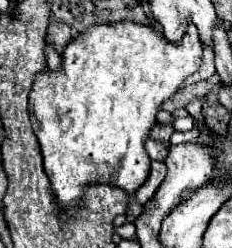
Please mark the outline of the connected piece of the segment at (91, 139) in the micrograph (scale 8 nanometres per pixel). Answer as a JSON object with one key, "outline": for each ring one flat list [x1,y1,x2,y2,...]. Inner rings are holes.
{"outline":[[118,22,94,26,80,34,64,48,62,58,64,66,60,72,48,70,36,76,30,92,30,120,40,140,40,148,44,150,44,170,56,196,56,206,60,210,58,218,68,222,68,210,82,208,82,194,88,184,110,184,128,194,134,194,144,184,152,162,144,142,150,138,150,130,156,124,156,114,162,110,162,104,174,98,180,84,200,68,202,42,194,24,188,26,182,44,172,44,150,26]]}

